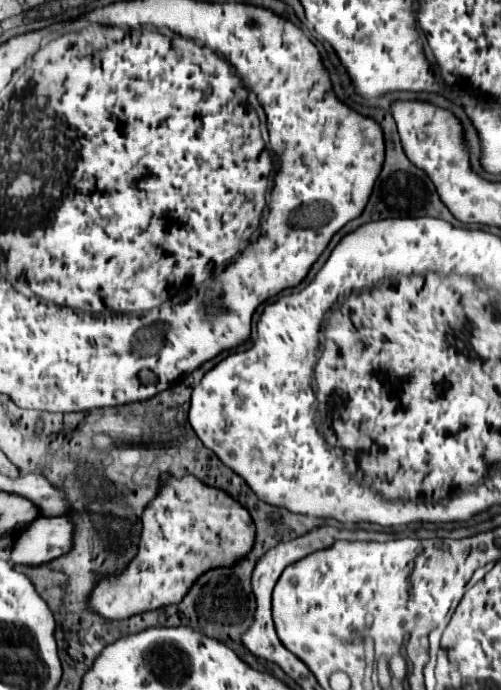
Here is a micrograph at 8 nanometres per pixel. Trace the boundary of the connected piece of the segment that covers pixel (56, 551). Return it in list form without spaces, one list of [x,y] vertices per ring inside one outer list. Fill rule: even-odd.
[[[36,517],[32,527],[16,539],[10,549],[10,561],[22,565],[40,565],[68,553],[72,547],[72,523],[68,517]]]

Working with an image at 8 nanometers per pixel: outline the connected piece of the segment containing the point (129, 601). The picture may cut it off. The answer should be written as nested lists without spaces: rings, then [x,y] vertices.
[[[162,475],[158,497],[142,515],[142,535],[136,557],[122,573],[100,575],[100,579],[96,579],[94,595],[88,595],[88,611],[96,611],[96,615],[104,619],[128,619],[132,615],[140,615],[140,611],[154,611],[164,605],[180,603],[180,599],[188,593],[188,587],[192,587],[204,571],[210,571],[212,567],[232,567],[236,559],[244,559],[244,555],[252,551],[254,539],[256,527],[252,517],[226,491],[208,487],[196,477],[184,475],[184,479],[172,479],[172,475]]]

